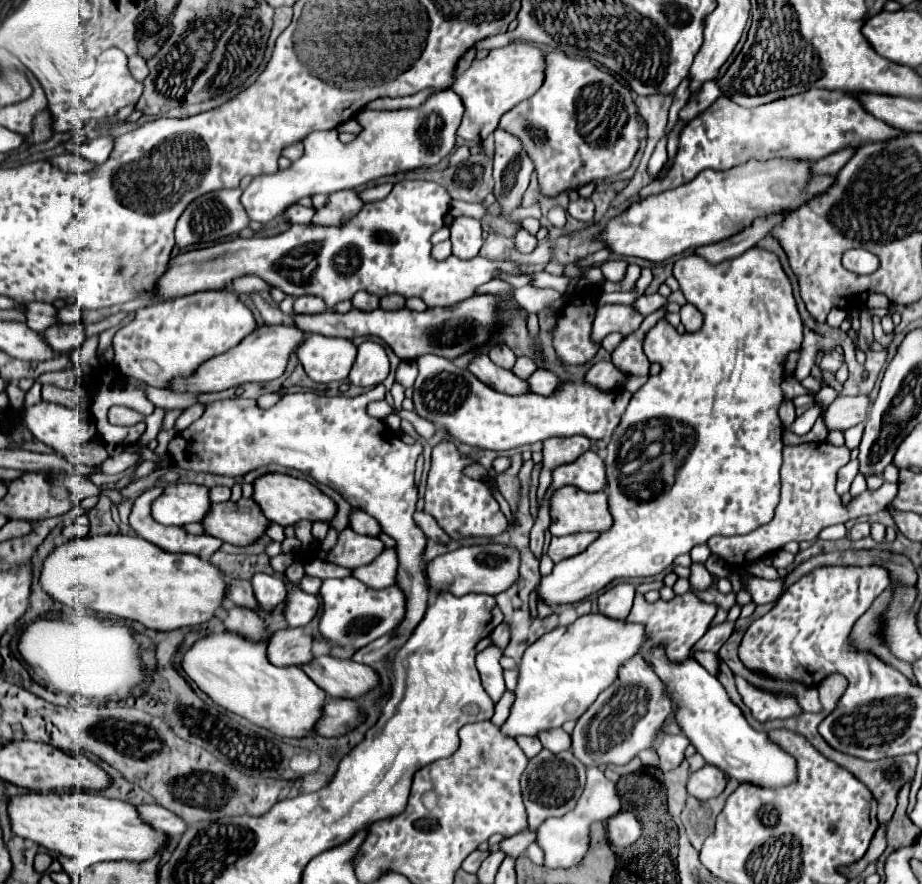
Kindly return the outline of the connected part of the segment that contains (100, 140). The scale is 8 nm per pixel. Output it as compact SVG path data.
M100 135L84 145L80 145L78 153L82 157L86 157L88 161L94 161L94 163L104 163L110 155L110 151L114 149L114 135Z

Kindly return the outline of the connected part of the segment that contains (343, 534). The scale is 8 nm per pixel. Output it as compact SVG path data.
M344 529L338 533L338 541L334 549L330 549L324 557L326 563L334 563L340 567L356 569L362 565L368 565L368 561L374 561L374 557L384 549L384 543L376 537L358 535L352 529Z

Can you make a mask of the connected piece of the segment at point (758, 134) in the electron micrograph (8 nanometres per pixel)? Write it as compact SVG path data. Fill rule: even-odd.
M808 89L798 95L782 97L760 107L740 107L730 97L718 97L702 115L692 119L680 133L678 153L670 159L670 169L664 177L654 177L640 197L674 189L704 169L726 171L746 163L748 159L768 161L786 157L796 161L818 161L846 145L866 145L868 141L886 141L900 131L882 125L862 109L856 97L846 91Z

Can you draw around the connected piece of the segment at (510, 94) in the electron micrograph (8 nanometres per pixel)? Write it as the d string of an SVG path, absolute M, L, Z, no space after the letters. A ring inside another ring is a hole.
M510 43L492 49L484 59L474 59L472 65L454 81L454 91L464 101L464 119L458 135L466 141L484 141L496 127L500 117L520 101L532 97L544 81L544 53L530 43Z

